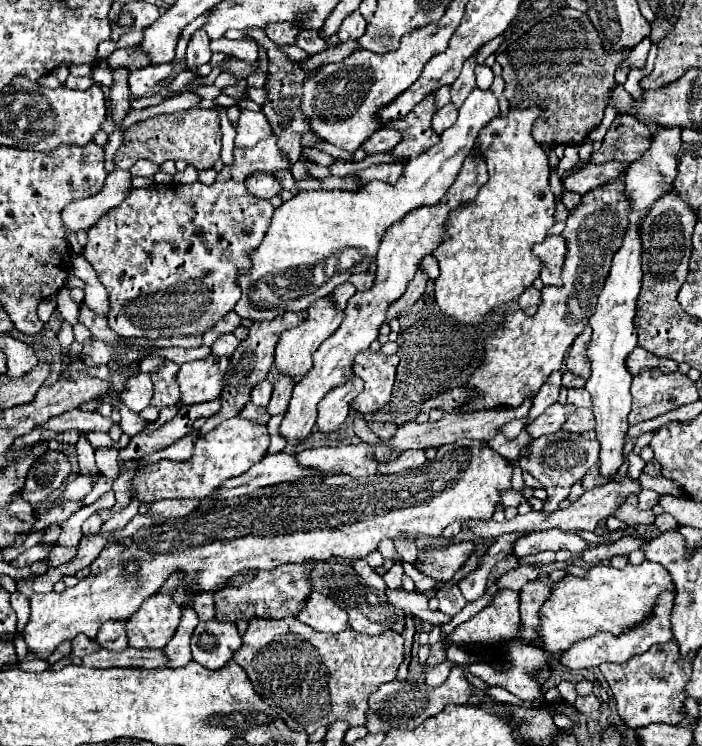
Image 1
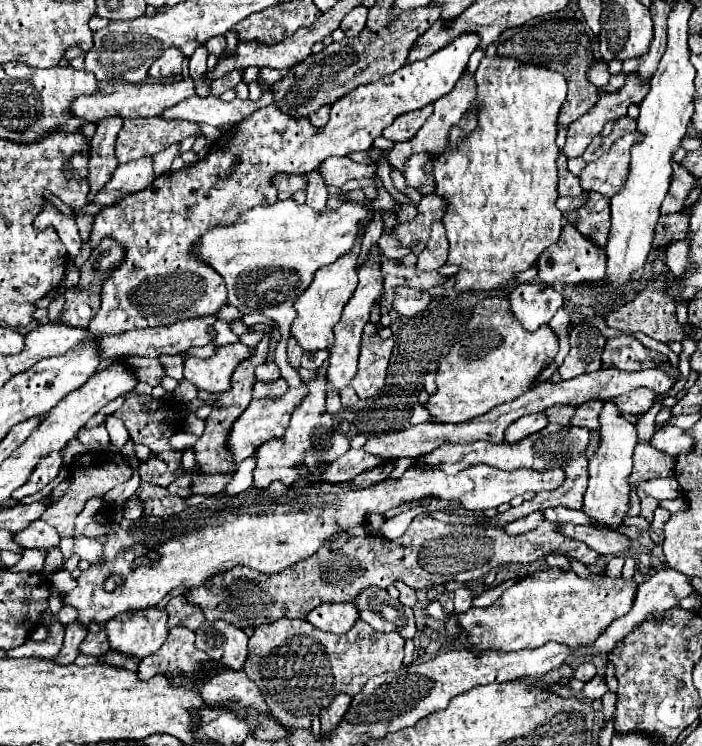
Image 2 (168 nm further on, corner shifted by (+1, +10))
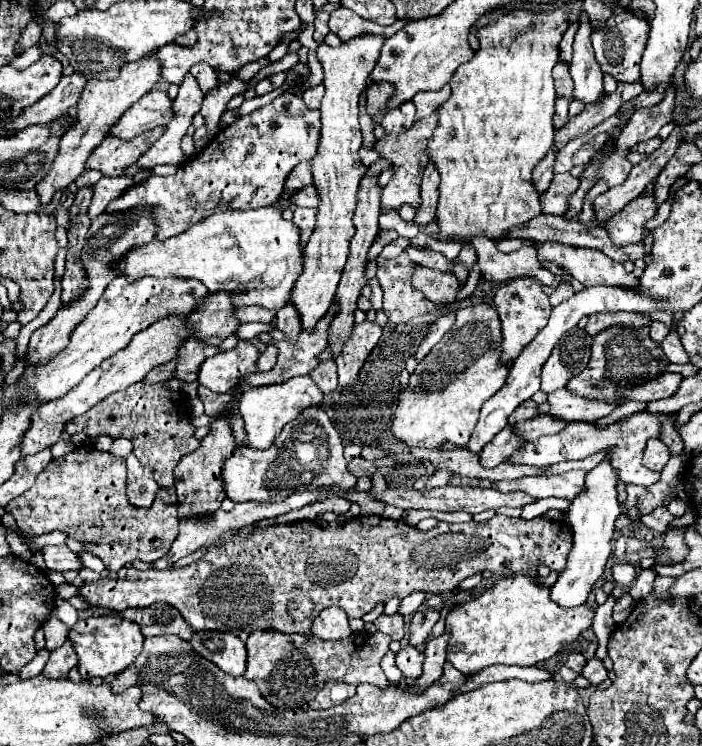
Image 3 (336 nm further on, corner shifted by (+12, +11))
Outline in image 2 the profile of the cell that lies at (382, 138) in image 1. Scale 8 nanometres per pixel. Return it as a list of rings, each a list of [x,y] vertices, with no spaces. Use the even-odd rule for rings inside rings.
[[[427,104],[411,114],[403,114],[403,118],[397,118],[391,126],[387,126],[383,130],[383,138],[391,140],[391,142],[405,142],[405,140],[411,140],[417,130],[425,124],[425,120],[431,116],[431,110],[433,104]]]

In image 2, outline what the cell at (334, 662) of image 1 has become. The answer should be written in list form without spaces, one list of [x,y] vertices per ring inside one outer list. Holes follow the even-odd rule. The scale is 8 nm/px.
[[[281,618],[279,622],[271,622],[255,628],[253,636],[249,638],[249,654],[243,670],[261,690],[271,716],[275,716],[279,724],[289,728],[309,730],[311,720],[319,716],[319,712],[325,710],[337,694],[343,692],[355,696],[363,690],[369,678],[391,670],[399,670],[401,662],[403,662],[403,638],[399,632],[389,632],[389,634],[377,632],[369,624],[357,620],[347,634],[329,634],[311,626],[307,620]]]

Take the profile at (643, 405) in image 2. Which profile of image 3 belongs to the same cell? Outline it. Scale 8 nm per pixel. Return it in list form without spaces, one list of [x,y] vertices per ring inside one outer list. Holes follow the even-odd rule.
[[[560,389],[556,393],[548,395],[548,403],[550,403],[550,411],[548,415],[552,415],[556,421],[596,421],[600,417],[610,415],[610,411],[614,409],[612,403],[608,401],[584,401],[582,397],[576,397],[572,393],[568,393],[566,389]]]

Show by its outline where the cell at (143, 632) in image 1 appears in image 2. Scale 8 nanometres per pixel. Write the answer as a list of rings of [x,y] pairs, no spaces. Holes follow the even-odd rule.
[[[157,606],[129,610],[111,618],[111,622],[105,626],[105,632],[113,650],[145,658],[159,650],[167,640],[167,618],[167,610]]]

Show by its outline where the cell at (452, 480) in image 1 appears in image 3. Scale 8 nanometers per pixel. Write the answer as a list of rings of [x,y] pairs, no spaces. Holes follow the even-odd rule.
[[[568,471],[556,477],[522,477],[516,481],[500,481],[498,491],[524,491],[536,499],[540,497],[560,497],[572,501],[584,491],[586,471]]]

